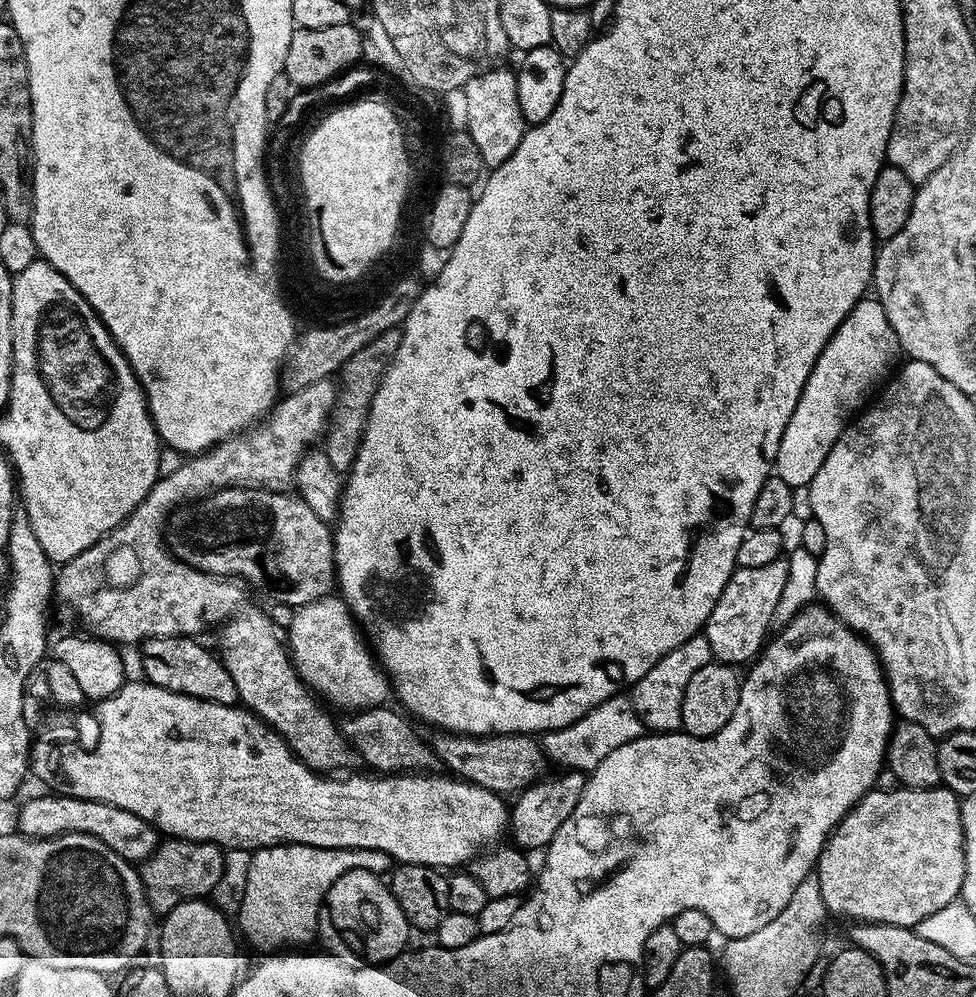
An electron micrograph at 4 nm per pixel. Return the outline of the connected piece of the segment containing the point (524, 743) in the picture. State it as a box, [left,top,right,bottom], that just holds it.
[430,732,546,794]

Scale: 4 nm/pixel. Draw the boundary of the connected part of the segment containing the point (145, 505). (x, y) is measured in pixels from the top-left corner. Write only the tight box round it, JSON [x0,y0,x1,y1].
[54,379,337,646]

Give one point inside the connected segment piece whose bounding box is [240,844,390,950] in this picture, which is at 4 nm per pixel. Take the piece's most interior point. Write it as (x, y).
(285, 881)

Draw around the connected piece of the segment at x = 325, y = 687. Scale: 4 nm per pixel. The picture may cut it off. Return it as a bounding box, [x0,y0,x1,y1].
[286,594,390,713]

